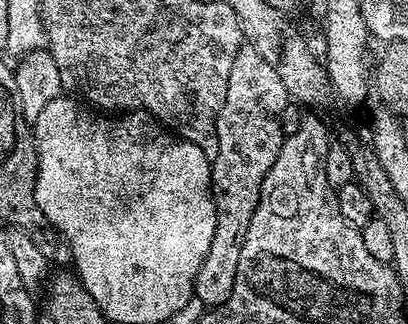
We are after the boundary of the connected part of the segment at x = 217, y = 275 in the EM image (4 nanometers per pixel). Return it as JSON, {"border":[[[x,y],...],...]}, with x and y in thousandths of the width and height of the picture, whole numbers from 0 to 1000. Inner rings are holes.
{"border":[[[593,139],[576,173],[576,198],[566,198],[566,235],[556,247],[556,309],[532,361],[532,478],[517,494],[522,627],[532,645],[527,728],[517,728],[517,765],[507,765],[498,815],[488,815],[488,840],[473,880],[473,917],[498,926],[505,951],[542,944],[566,914],[566,889],[576,889],[576,840],[586,840],[586,778],[596,778],[605,704],[615,667],[625,667],[645,556],[654,531],[664,531],[674,481],[684,481],[684,457],[694,435],[686,358],[711,315],[703,272],[694,272],[694,247],[684,247],[684,225],[669,198],[647,182],[625,148]]]}

